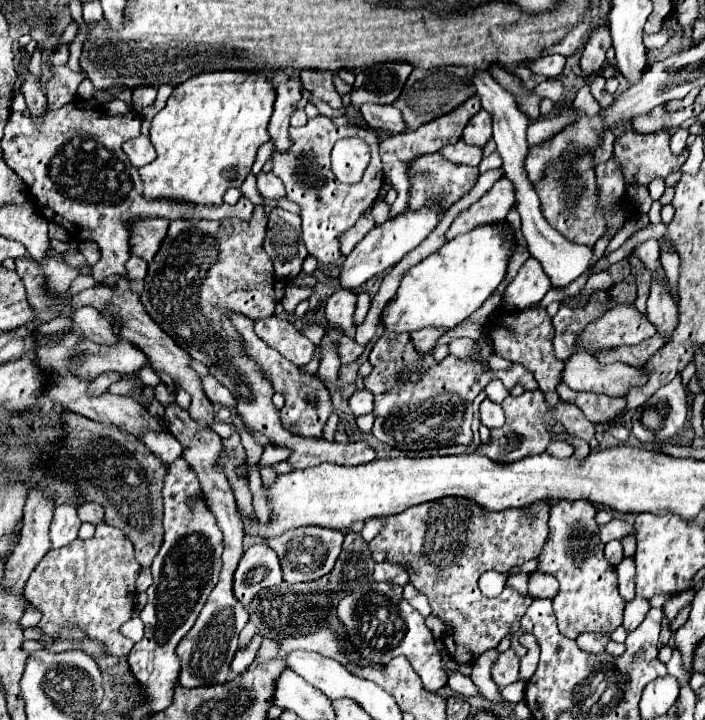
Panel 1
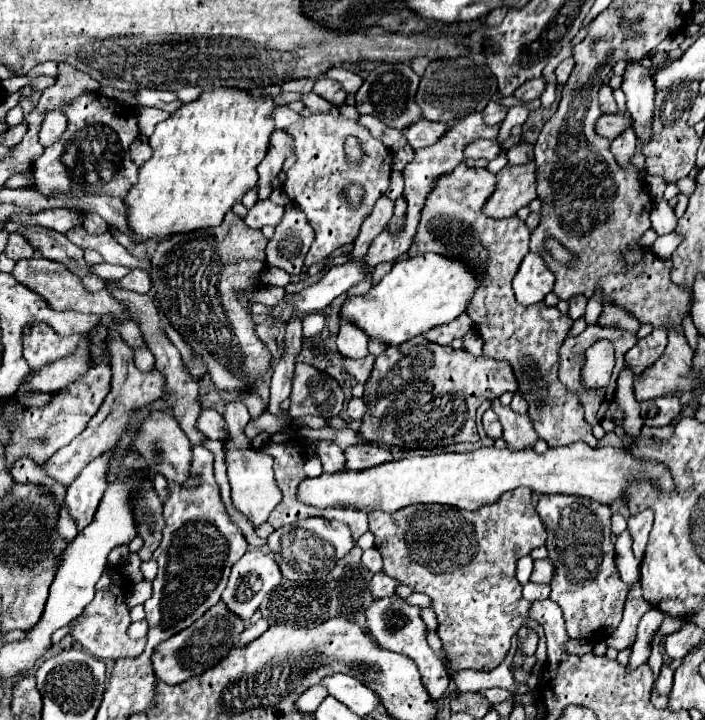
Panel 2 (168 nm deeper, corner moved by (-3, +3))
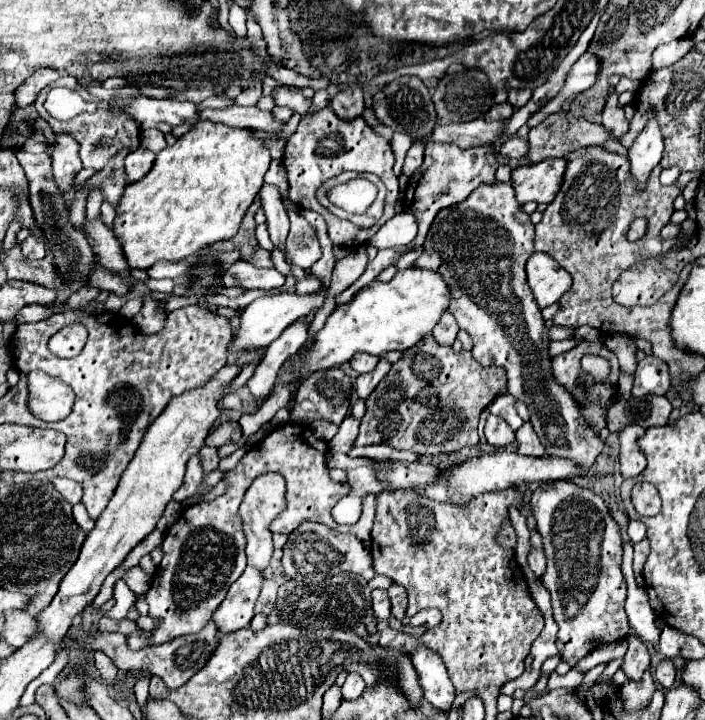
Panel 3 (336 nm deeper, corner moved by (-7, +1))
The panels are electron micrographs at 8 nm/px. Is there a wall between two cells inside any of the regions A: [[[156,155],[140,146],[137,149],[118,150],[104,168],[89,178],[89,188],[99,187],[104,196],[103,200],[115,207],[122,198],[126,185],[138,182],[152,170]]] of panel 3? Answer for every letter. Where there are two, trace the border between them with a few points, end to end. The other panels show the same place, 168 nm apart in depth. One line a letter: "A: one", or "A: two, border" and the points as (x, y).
A: two, border (133, 149), (124, 159), (124, 172), (129, 182)

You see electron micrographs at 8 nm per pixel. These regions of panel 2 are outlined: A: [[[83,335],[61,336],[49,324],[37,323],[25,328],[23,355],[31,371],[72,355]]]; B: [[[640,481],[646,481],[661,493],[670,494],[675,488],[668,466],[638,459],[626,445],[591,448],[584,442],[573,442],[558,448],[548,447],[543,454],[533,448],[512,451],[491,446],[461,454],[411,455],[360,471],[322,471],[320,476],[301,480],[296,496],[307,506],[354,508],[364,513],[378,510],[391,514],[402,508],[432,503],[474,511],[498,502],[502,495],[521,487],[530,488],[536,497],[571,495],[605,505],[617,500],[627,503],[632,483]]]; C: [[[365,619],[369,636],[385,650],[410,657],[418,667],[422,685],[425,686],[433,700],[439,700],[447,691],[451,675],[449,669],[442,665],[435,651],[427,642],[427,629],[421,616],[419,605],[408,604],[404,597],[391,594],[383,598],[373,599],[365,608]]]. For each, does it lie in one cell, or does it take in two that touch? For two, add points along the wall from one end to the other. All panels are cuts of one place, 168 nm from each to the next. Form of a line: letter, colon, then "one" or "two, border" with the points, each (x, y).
A: one
B: one
C: one

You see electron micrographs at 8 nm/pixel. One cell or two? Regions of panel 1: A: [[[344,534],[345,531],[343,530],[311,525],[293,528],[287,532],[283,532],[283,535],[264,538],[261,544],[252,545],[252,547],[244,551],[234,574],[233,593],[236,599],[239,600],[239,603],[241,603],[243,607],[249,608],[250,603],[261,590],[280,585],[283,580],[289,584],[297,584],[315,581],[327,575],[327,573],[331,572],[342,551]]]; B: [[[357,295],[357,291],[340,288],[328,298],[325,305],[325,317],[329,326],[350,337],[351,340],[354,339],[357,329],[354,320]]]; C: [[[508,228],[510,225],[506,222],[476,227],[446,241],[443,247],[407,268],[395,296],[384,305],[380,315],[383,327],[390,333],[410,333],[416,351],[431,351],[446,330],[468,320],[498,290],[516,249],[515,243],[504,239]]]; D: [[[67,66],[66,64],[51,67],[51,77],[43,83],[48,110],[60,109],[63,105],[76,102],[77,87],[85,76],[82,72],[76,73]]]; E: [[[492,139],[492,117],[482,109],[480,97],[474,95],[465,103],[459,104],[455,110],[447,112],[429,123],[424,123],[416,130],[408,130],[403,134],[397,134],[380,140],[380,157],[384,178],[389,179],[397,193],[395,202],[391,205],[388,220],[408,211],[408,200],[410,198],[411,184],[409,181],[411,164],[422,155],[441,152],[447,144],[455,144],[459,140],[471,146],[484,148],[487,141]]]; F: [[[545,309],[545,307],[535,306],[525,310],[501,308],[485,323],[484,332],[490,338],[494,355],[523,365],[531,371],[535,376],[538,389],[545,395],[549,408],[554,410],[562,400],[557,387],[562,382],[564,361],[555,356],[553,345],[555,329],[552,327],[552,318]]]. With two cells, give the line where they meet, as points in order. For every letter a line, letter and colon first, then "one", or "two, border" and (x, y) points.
A: two, border (263, 540), (276, 554), (283, 579)
B: one
C: two, border (445, 330), (441, 327), (426, 327), (410, 333)
D: one
E: two, border (481, 109), (463, 128), (462, 139)
F: one

